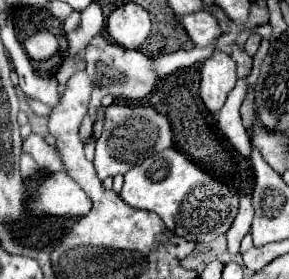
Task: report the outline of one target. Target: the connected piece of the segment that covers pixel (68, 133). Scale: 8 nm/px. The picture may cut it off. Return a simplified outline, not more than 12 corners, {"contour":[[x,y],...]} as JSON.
{"contour":[[76,71],[50,117],[68,173],[96,173],[78,135],[92,81]]}

